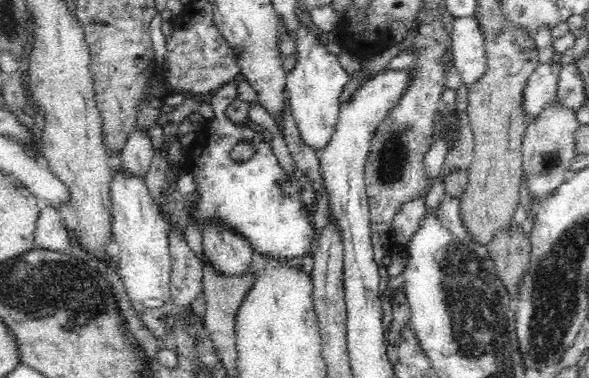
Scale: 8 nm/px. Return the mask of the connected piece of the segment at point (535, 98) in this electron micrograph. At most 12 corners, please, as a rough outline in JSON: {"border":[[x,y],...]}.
{"border":[[560,61],[540,63],[524,87],[524,110],[535,119],[556,99]]}

